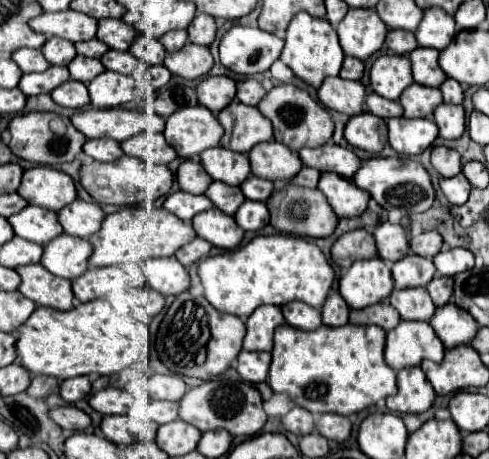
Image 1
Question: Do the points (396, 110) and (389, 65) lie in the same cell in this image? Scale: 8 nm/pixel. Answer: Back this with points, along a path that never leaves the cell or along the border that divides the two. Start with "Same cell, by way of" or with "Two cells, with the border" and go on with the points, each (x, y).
Two cells, with the border (371, 91), (373, 93), (379, 94), (380, 96), (382, 96), (382, 98), (399, 101)

